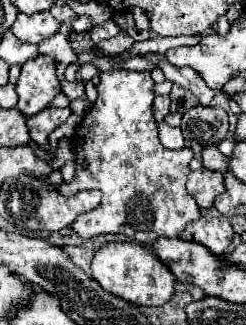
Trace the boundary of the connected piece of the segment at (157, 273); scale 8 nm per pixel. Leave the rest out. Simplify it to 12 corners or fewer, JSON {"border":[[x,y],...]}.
{"border":[[109,243],[93,279],[135,305],[165,305],[173,273],[137,243]]}

